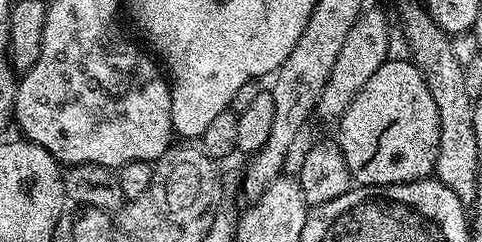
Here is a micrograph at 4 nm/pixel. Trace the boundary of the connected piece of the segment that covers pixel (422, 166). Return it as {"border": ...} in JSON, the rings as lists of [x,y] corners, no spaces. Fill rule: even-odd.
{"border":[[[412,60],[384,61],[367,79],[363,91],[355,95],[351,107],[339,118],[341,125],[335,134],[335,140],[341,146],[343,159],[347,159],[347,167],[351,171],[354,182],[362,185],[398,185],[408,181],[421,181],[433,173],[435,159],[439,155],[439,111],[435,111],[435,99],[431,99],[431,91],[427,91],[427,83],[423,75],[416,69]]]}

